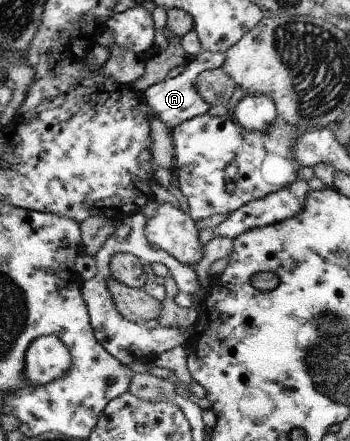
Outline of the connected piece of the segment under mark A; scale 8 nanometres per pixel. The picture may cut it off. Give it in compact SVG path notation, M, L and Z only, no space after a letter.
M203 50L202 53L197 53L196 57L185 65L186 67L180 71L179 75L170 79L163 79L145 89L142 96L144 97L146 105L148 105L150 109L154 109L152 113L156 115L156 119L162 121L162 123L166 125L166 129L170 130L174 125L180 125L182 121L206 114L209 106L202 97L198 95L198 91L196 91L196 87L194 87L194 81L196 81L196 77L198 77L202 71L218 69L222 67L222 63L224 63L223 53L212 53L206 50Z

